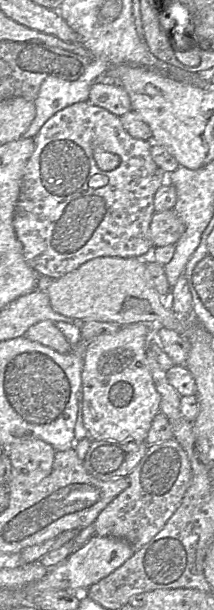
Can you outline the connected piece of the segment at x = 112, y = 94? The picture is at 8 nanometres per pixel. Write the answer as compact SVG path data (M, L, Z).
M94 83L90 88L89 101L119 117L132 110L128 93L117 83Z

